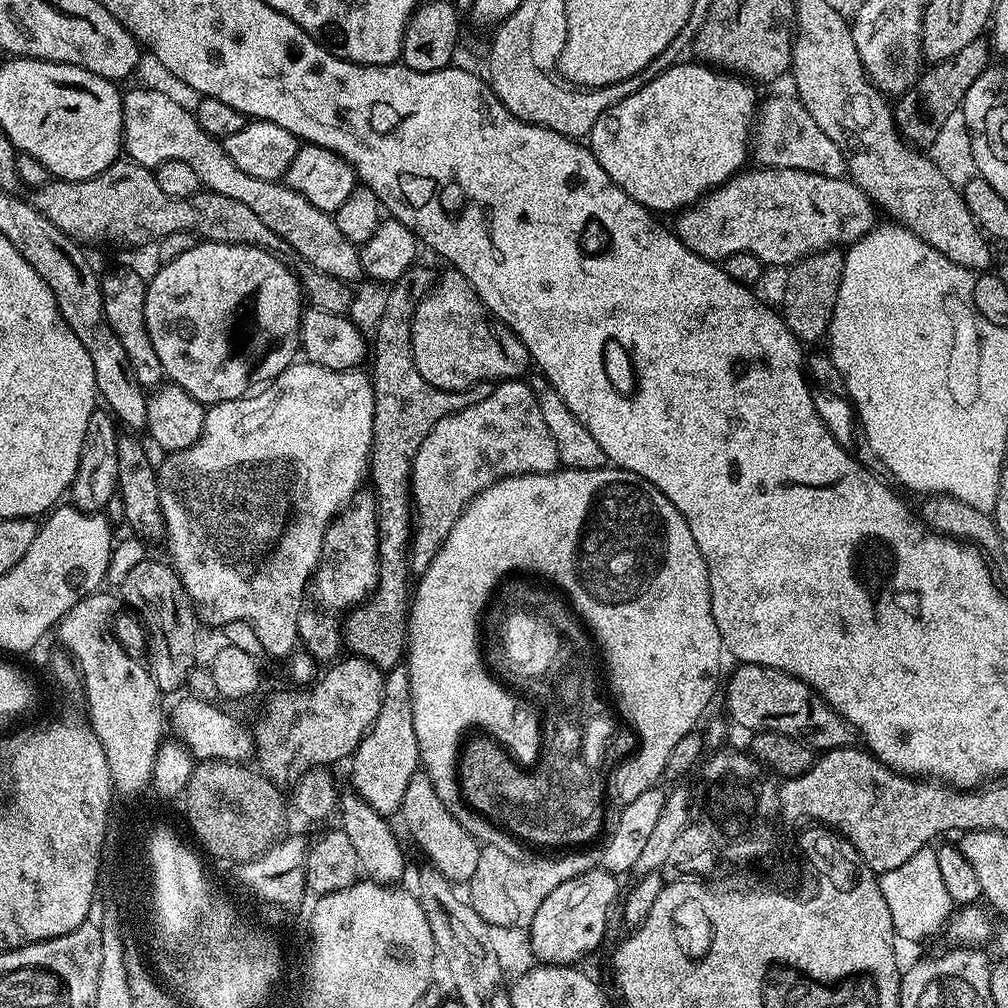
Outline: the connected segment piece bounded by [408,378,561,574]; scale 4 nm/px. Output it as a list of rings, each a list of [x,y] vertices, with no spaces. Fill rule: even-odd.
[[[523,379],[505,380],[497,383],[482,402],[474,402],[457,412],[446,414],[422,438],[422,446],[418,446],[418,454],[414,454],[412,463],[412,507],[414,523],[412,525],[412,547],[408,554],[408,563],[413,573],[425,572],[434,562],[438,550],[446,542],[454,522],[464,513],[464,508],[477,496],[483,488],[489,488],[495,480],[507,476],[522,474],[546,474],[561,467],[558,458],[558,446],[554,446],[554,438],[542,418],[542,410],[538,410],[536,395],[532,393],[531,383]]]

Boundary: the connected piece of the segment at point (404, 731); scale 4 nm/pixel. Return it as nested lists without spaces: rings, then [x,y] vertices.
[[[407,667],[391,669],[385,675],[378,718],[374,718],[370,730],[352,753],[350,763],[351,791],[363,798],[371,808],[378,810],[380,816],[395,817],[402,806],[402,798],[406,798],[406,786],[410,786],[410,778],[414,778],[414,774],[421,767],[418,734],[414,734],[414,714]]]

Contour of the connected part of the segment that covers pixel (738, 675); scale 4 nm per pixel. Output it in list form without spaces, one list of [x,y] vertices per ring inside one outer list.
[[[757,664],[736,666],[724,692],[724,704],[733,722],[752,728],[753,733],[777,732],[794,736],[816,750],[845,747],[851,741],[848,739],[854,736],[850,725],[805,680],[777,668]]]

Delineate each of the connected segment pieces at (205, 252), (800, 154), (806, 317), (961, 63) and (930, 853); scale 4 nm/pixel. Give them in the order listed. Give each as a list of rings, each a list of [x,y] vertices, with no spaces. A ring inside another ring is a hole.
[[[198,242],[190,250],[186,250],[186,254],[178,254],[174,259],[159,265],[161,268],[153,274],[152,280],[147,281],[146,284],[146,302],[144,303],[144,309],[146,310],[146,330],[150,330],[150,342],[154,342],[154,350],[158,350],[158,358],[162,361],[164,367],[164,375],[169,381],[176,383],[178,386],[182,386],[182,390],[186,390],[186,394],[190,394],[199,404],[205,406],[211,406],[222,402],[223,400],[237,400],[240,396],[249,395],[257,386],[263,386],[268,383],[269,380],[273,380],[278,374],[282,374],[292,365],[297,359],[298,349],[300,347],[300,318],[302,315],[302,289],[300,282],[295,271],[292,272],[288,269],[289,265],[280,257],[274,255],[272,252],[267,252],[261,248],[255,248],[254,246],[246,246],[245,244],[213,244],[211,242]]]
[[[774,96],[761,103],[752,136],[752,156],[763,167],[806,170],[826,177],[843,177],[847,173],[847,160],[840,147],[826,137],[794,96]]]
[[[826,248],[805,256],[799,264],[787,269],[788,281],[784,284],[784,308],[782,315],[786,326],[801,345],[816,344],[825,339],[834,314],[834,302],[838,302],[838,290],[844,273],[844,252],[840,248]]]
[[[981,38],[970,42],[963,50],[958,50],[945,60],[937,60],[929,70],[921,71],[919,80],[912,88],[901,95],[894,104],[896,126],[900,129],[900,135],[917,150],[928,150],[938,130],[945,124],[946,118],[963,105],[966,98],[966,90],[974,86],[977,78],[990,66],[988,60],[990,44],[987,39]]]
[[[933,847],[916,852],[895,870],[881,873],[879,877],[882,896],[890,909],[892,929],[899,941],[918,942],[934,935],[947,925],[954,905],[939,871],[938,858]]]

